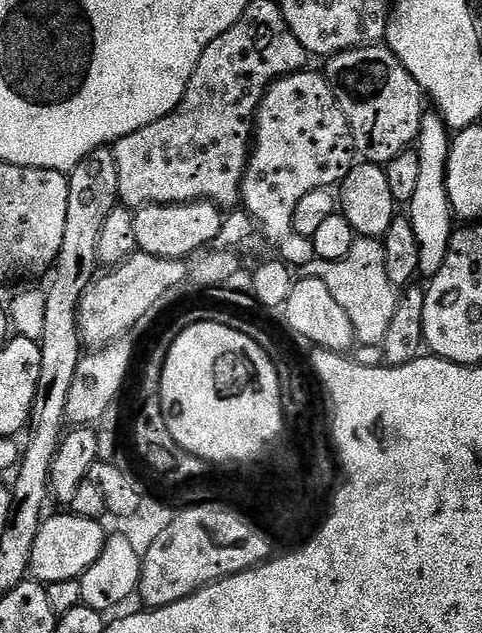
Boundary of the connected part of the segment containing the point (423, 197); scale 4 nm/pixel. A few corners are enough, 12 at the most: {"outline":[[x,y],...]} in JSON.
{"outline":[[423,114],[408,205],[418,270],[432,277],[456,230],[446,189],[451,132]]}

